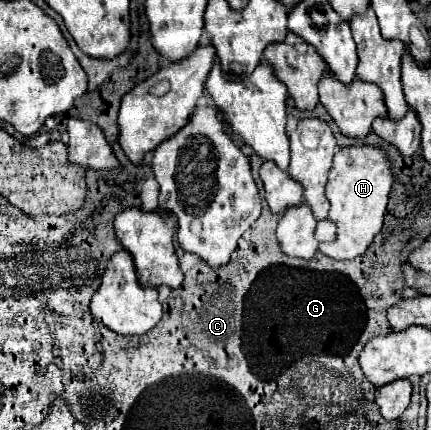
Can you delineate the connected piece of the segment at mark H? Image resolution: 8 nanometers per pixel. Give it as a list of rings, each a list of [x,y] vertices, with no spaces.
[[[346,146],[334,154],[334,166],[328,174],[326,196],[330,200],[328,218],[336,222],[338,232],[332,242],[322,242],[320,252],[334,260],[352,260],[366,252],[372,238],[382,230],[386,204],[394,186],[394,170],[388,154],[378,146]]]

